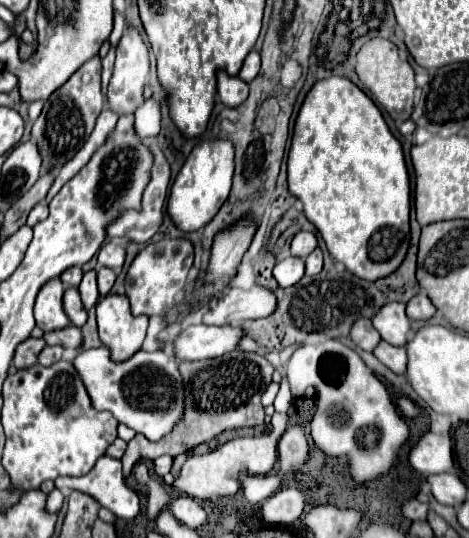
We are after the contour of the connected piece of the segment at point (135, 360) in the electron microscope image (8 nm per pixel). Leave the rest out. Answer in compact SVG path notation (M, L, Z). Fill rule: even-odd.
M106 346L82 350L74 360L78 374L82 376L86 390L96 410L106 410L116 416L118 422L144 434L148 440L160 440L170 434L174 424L182 422L184 416L184 382L178 372L176 358L166 350L138 350L124 362L110 360Z

